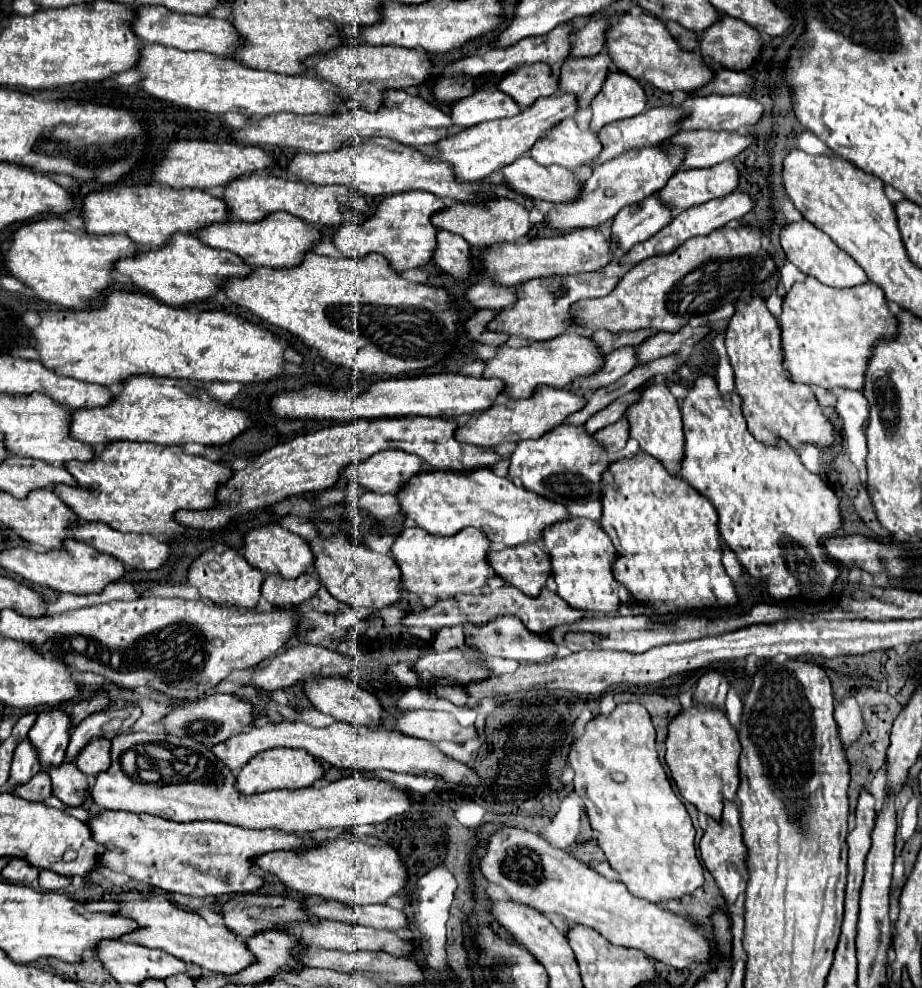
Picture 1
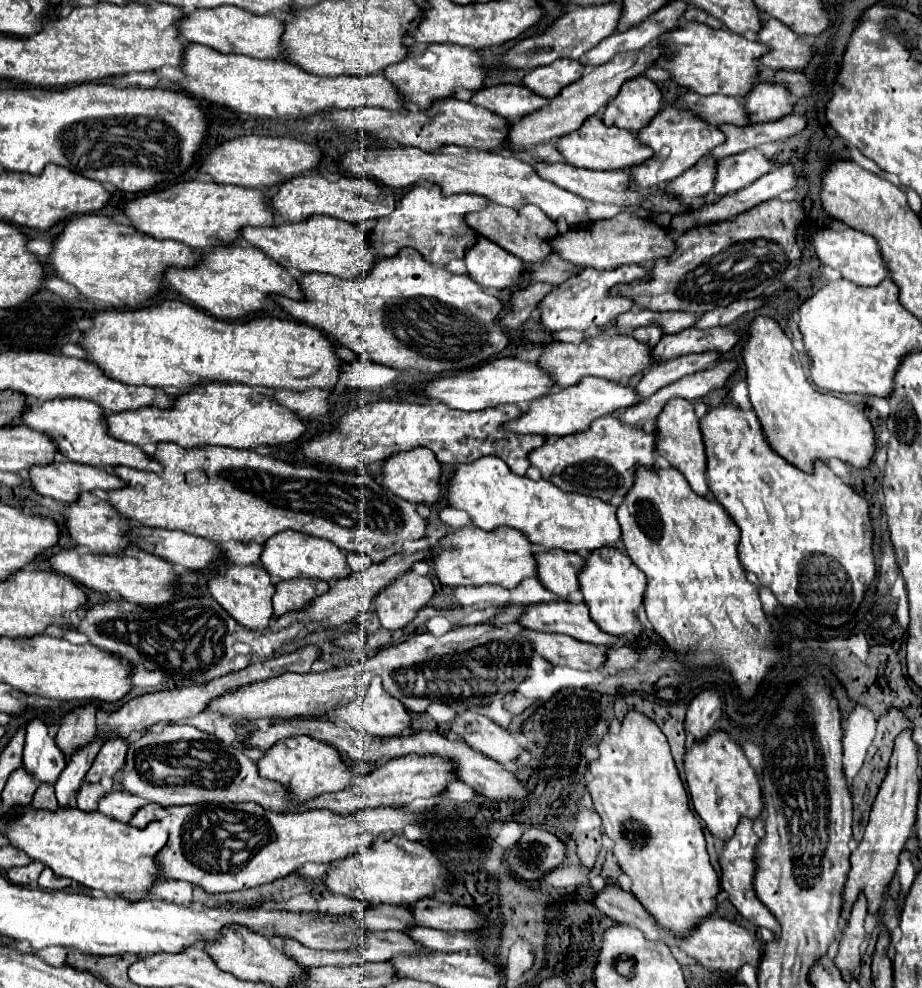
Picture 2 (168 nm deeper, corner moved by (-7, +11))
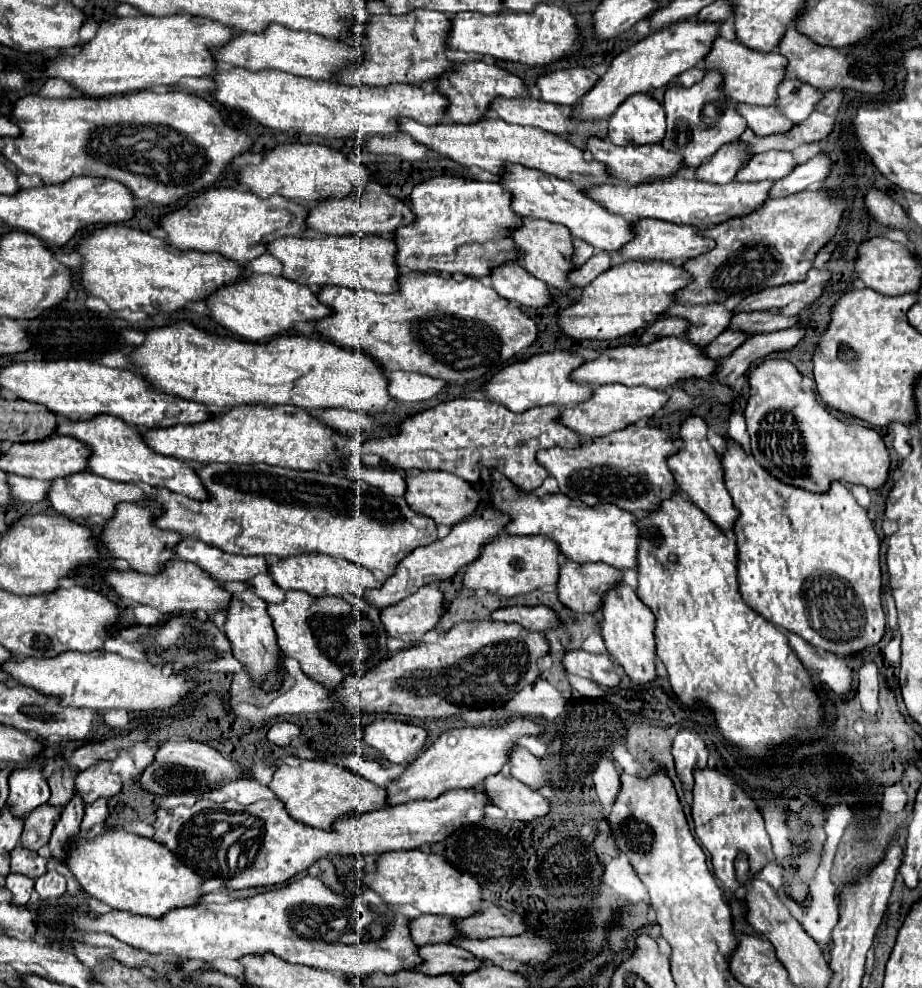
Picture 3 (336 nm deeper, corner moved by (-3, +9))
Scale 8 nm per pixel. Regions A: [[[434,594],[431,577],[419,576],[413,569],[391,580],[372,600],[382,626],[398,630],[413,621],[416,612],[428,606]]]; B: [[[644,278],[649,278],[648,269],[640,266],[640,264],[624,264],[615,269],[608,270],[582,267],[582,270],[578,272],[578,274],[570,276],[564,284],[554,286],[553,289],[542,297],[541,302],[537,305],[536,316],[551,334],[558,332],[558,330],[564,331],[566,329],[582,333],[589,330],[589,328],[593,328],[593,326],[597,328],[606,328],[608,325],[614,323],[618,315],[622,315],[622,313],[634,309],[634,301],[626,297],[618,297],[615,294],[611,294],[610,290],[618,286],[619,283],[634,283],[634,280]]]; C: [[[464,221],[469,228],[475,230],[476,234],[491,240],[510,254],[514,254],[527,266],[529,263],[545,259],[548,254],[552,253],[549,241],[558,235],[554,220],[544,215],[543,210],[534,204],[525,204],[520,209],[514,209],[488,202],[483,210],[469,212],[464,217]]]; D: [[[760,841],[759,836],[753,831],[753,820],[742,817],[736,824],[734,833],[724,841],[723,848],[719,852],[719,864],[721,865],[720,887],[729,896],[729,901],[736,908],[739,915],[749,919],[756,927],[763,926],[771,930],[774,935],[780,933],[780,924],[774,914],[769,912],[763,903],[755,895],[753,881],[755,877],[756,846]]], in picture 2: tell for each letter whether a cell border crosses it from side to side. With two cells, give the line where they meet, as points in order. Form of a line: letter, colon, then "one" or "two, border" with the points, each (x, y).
A: one
B: one
C: one
D: one

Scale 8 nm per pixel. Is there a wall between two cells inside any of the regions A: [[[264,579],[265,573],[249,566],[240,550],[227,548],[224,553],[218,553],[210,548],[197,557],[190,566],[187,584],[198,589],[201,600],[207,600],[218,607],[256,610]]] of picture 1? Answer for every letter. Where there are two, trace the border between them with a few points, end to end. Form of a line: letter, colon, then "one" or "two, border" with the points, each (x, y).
A: one

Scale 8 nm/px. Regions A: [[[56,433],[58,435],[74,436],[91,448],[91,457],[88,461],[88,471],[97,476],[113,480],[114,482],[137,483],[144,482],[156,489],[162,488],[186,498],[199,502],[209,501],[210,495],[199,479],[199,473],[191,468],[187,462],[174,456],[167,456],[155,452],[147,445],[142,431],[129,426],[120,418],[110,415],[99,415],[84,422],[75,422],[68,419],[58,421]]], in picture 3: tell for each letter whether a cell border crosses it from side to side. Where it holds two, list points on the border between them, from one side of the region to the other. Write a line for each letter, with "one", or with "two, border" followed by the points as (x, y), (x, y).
A: one

